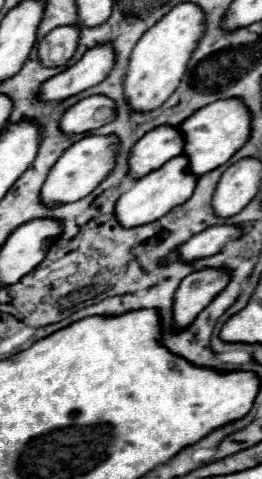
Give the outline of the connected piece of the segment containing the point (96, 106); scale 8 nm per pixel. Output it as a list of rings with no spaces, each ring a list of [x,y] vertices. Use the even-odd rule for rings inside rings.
[[[90,96],[70,106],[58,120],[58,128],[66,136],[86,134],[112,122],[114,118],[116,118],[116,106],[114,102],[110,102],[110,98]]]

